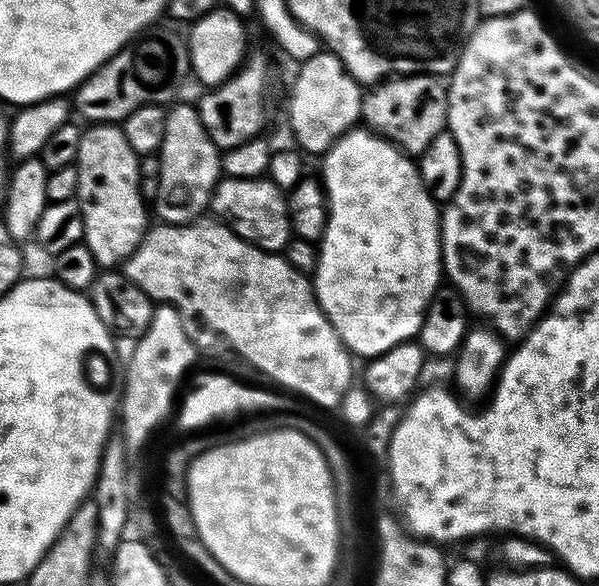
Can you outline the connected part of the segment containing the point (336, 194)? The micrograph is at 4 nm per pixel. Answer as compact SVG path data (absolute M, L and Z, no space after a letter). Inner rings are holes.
M407 155L400 160L348 160L348 164L322 164L322 174L327 221L318 240L314 295L353 357L381 356L386 350L411 341L419 333L424 311L441 287L441 209L425 187L419 167Z

